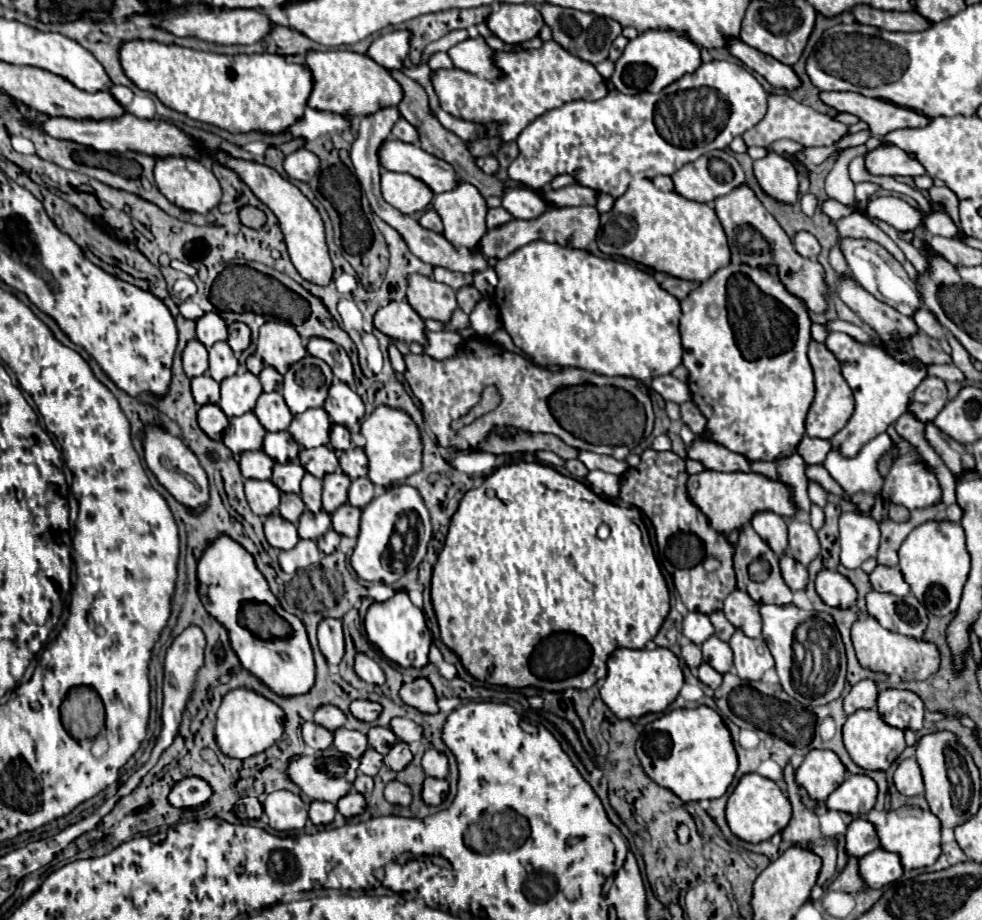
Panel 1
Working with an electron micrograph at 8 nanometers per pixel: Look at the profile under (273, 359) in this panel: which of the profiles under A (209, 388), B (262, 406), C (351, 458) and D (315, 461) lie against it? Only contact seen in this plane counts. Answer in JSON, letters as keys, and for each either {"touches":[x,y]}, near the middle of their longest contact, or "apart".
{"A":"apart","B":"apart","C":"apart","D":"apart"}

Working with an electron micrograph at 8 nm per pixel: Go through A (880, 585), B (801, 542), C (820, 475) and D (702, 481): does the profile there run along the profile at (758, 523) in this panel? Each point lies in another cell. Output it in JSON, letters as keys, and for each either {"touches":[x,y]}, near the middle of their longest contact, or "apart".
{"A":"apart","B":{"touches":[787,535]},"C":"apart","D":{"touches":[770,511]}}

